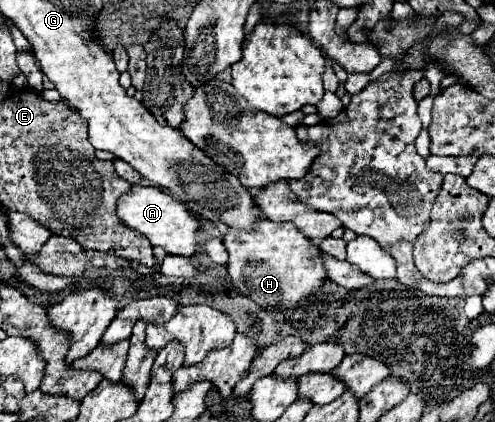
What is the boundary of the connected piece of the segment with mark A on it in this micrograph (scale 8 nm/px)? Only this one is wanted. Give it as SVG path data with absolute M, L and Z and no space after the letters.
M133 184L129 192L125 192L125 196L117 200L117 216L127 228L137 230L151 242L151 246L163 248L167 254L191 256L199 252L197 240L195 240L195 230L199 228L199 222L195 220L195 216L191 216L181 202L173 200L167 192L155 186Z

